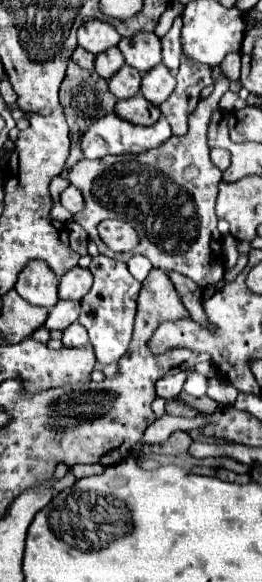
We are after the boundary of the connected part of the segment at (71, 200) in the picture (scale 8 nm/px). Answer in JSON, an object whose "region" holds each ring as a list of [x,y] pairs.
{"region":[[[75,186],[65,188],[65,190],[61,192],[61,196],[59,196],[59,202],[61,202],[61,206],[65,206],[71,214],[77,214],[77,212],[83,208],[83,196],[81,196],[81,192],[79,192]]]}

